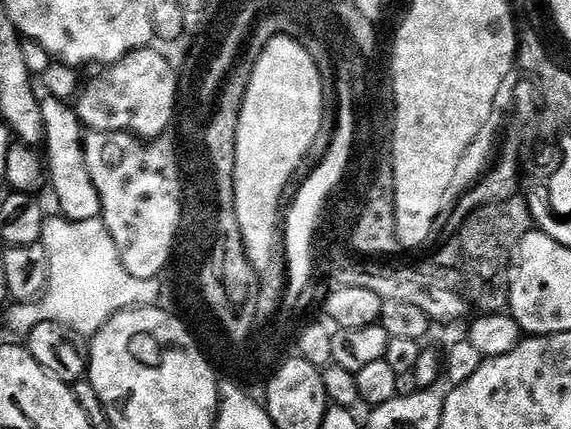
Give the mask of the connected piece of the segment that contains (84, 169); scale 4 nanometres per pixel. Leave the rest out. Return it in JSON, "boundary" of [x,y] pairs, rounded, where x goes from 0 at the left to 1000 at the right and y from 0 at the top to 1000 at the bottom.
{"boundary":[[[88,221],[72,231],[79,266],[81,340],[86,338],[86,427],[100,455],[103,478],[119,513],[149,517],[172,513],[179,503],[179,464],[166,436],[170,385],[179,378],[179,326],[145,331],[144,294],[133,261],[117,254],[116,238]]]}

